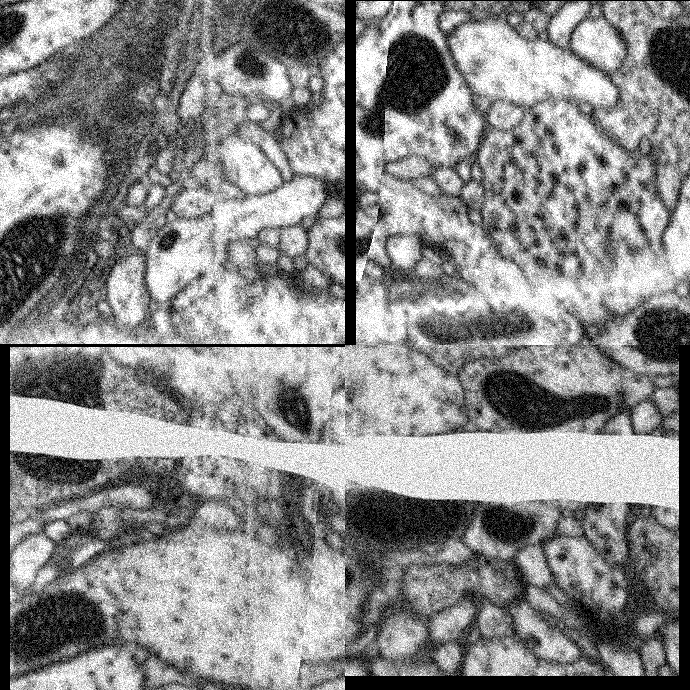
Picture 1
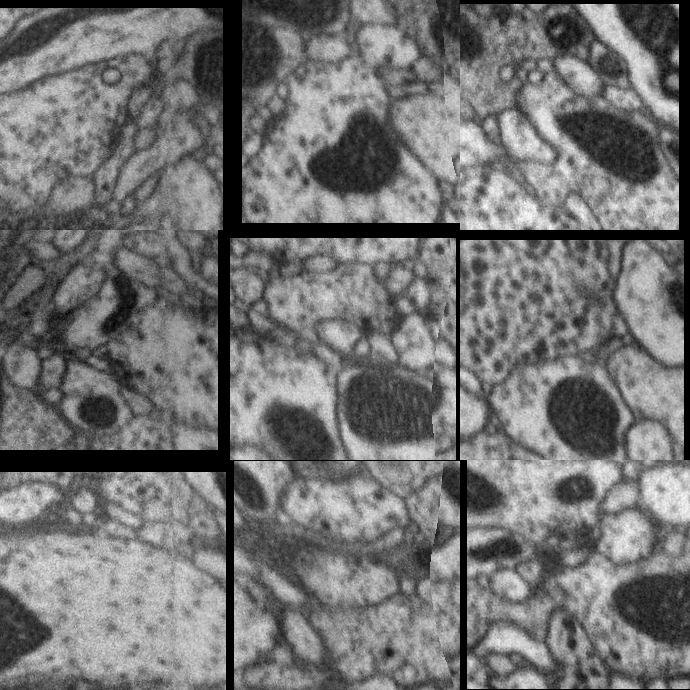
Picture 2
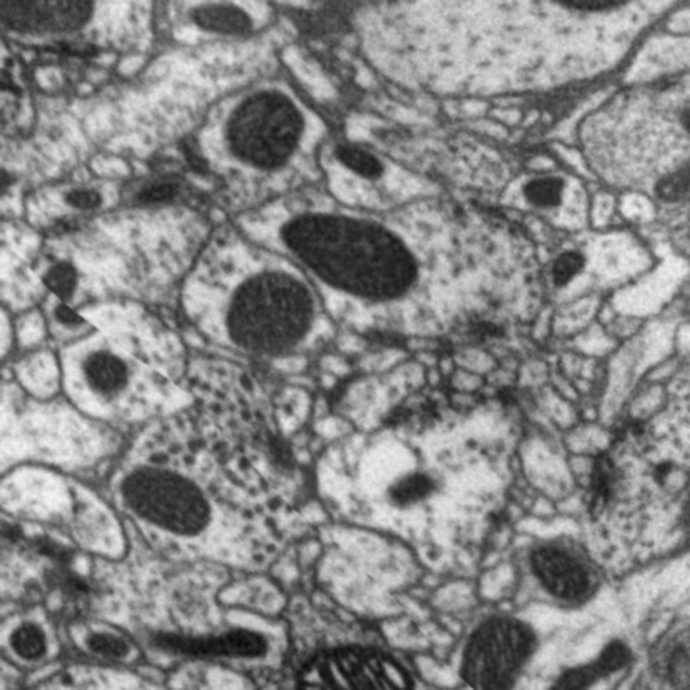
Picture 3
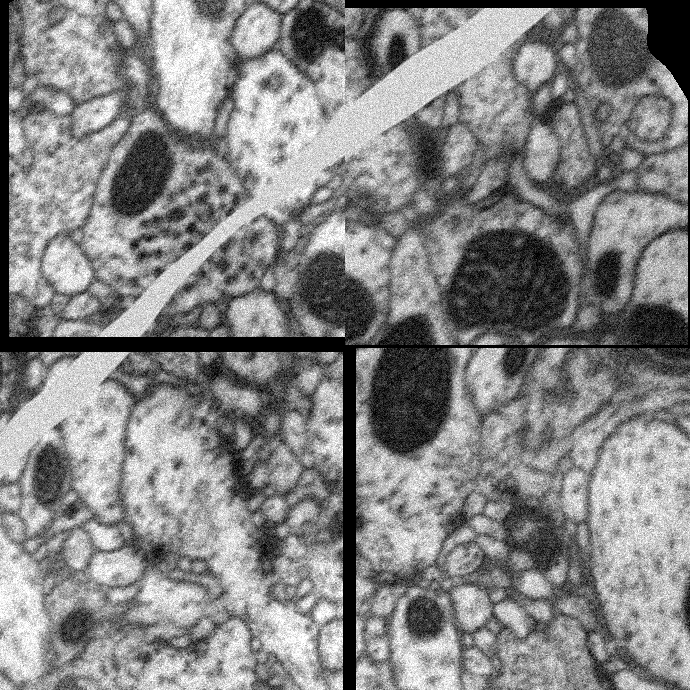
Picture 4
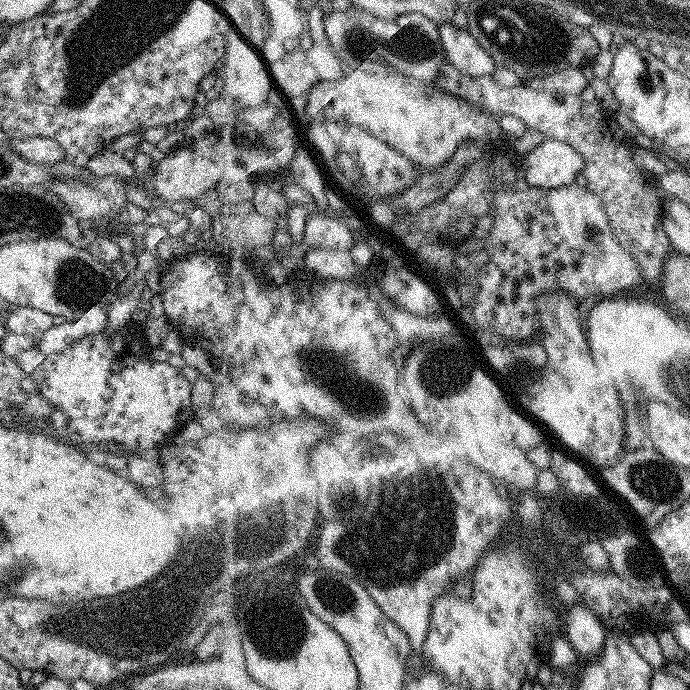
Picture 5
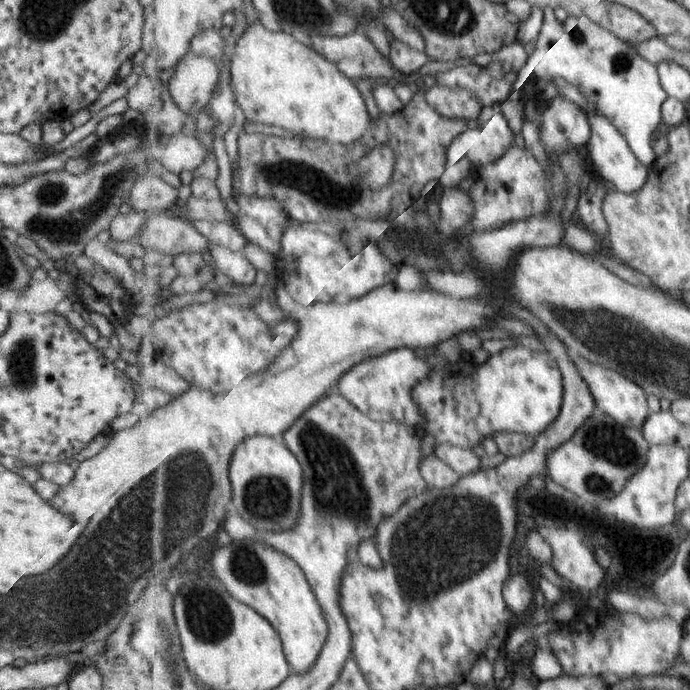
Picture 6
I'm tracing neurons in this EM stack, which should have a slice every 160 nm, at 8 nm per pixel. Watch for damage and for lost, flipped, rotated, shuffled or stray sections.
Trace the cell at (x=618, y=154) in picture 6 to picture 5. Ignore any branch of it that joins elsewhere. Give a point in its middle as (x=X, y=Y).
(x=685, y=227)

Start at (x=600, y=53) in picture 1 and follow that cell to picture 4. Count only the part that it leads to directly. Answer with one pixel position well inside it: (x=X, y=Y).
(x=70, y=271)

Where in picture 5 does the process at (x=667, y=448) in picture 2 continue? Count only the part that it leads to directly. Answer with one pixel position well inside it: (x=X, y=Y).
(x=675, y=435)

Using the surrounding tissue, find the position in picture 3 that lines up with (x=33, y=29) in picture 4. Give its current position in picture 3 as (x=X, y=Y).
(x=20, y=601)

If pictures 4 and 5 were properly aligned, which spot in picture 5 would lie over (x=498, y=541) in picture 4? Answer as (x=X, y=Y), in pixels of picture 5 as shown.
(x=158, y=382)

